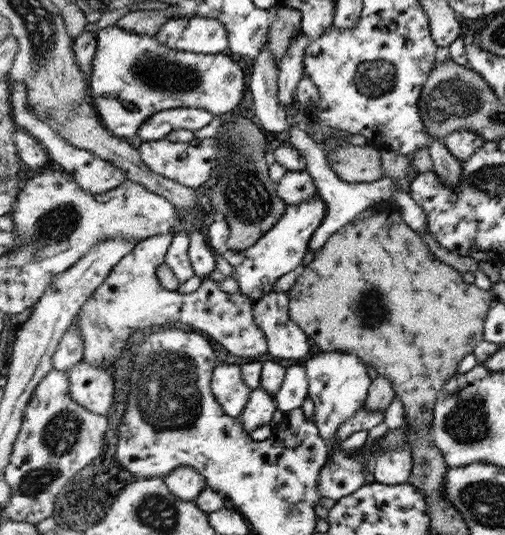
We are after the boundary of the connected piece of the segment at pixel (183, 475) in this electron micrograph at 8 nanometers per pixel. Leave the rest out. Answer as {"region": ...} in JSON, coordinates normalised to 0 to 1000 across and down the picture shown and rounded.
{"region":[[[376,871],[347,877],[327,897],[349,929],[376,938],[386,938],[412,910],[410,892]]]}

